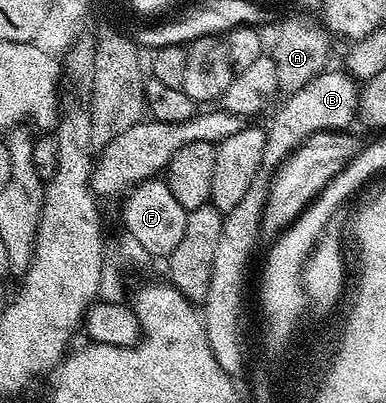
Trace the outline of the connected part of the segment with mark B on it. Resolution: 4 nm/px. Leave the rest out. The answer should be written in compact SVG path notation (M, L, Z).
M326 69L324 74L315 76L311 84L303 84L299 92L288 95L284 99L285 103L282 101L272 111L273 119L270 120L269 126L264 127L267 144L263 144L263 160L259 164L259 172L255 172L255 180L251 180L251 188L247 188L247 193L240 198L239 204L224 211L223 232L219 232L219 248L215 248L215 260L211 264L211 284L207 288L203 303L203 321L211 352L219 368L223 368L227 375L237 376L245 366L245 350L241 347L243 333L234 329L237 295L246 293L247 290L245 269L248 268L249 257L257 246L261 217L273 174L312 134L321 131L344 131L348 127L345 125L357 118L358 83L350 78L344 69L333 69Z

